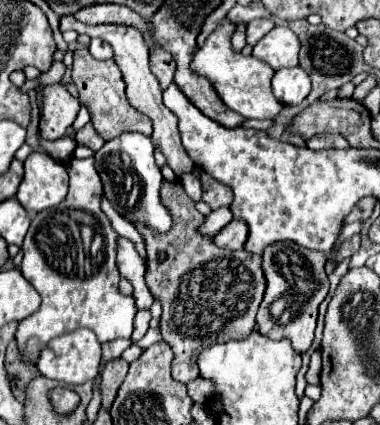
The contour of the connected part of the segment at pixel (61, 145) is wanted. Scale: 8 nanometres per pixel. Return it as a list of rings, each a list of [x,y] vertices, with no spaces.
[[[38,132],[38,140],[44,151],[60,162],[66,162],[73,157],[76,141],[65,135],[58,141],[44,140]]]

